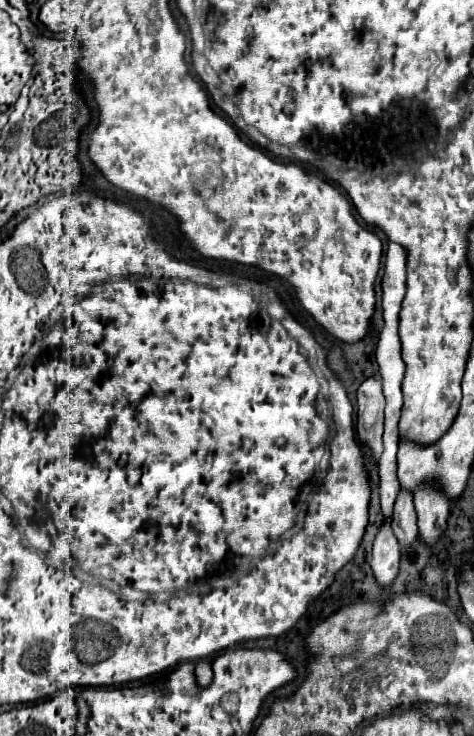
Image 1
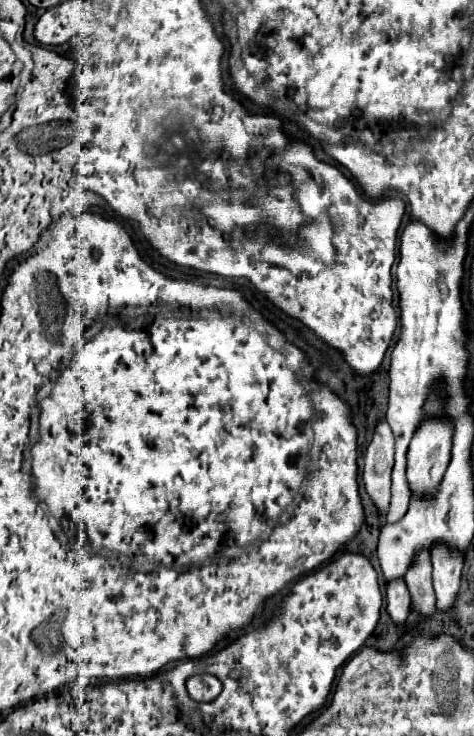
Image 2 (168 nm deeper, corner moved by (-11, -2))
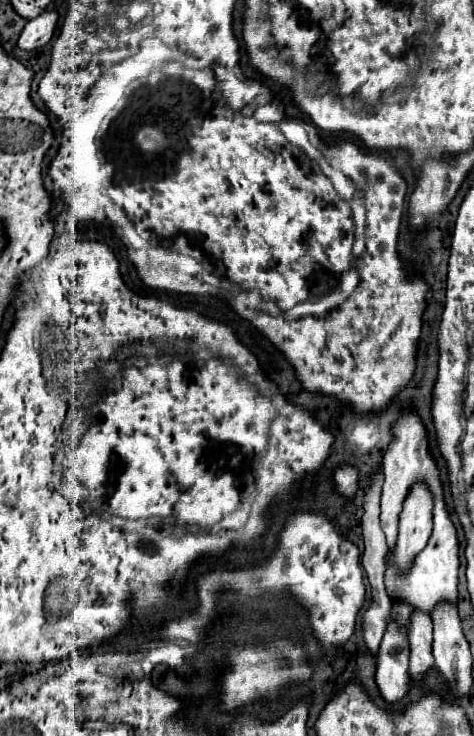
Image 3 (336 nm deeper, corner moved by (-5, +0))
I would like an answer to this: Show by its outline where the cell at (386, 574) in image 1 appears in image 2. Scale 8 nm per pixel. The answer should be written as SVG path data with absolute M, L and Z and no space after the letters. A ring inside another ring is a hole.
M393 579L391 583L387 583L387 611L397 625L405 623L409 605L411 605L411 595L405 579Z

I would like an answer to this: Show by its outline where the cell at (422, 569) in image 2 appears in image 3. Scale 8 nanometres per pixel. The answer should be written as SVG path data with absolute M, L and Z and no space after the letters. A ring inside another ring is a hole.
M413 611L413 629L409 633L409 647L411 647L411 663L409 673L413 681L421 681L425 673L433 667L433 653L431 653L431 641L433 641L433 623L429 615L421 611Z

